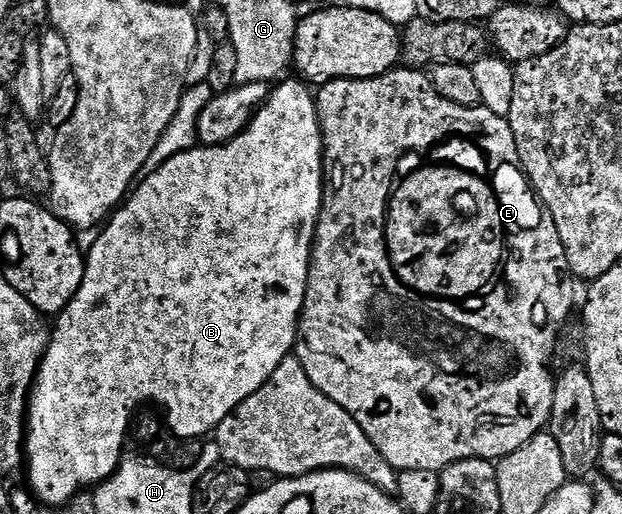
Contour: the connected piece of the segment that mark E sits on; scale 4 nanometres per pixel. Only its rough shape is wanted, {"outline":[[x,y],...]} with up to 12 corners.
{"outline":[[317,90],[296,349],[399,471],[550,424],[576,278],[506,117]]}

